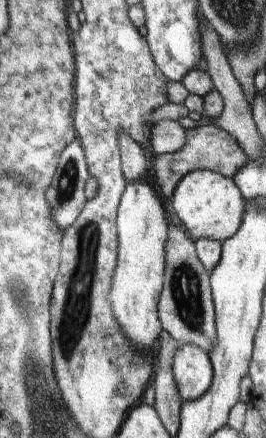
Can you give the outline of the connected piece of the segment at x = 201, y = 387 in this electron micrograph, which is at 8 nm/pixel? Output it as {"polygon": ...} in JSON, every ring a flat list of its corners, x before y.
{"polygon":[[179,344,172,374,184,402,201,398,211,387,214,376,209,354,194,345]]}

